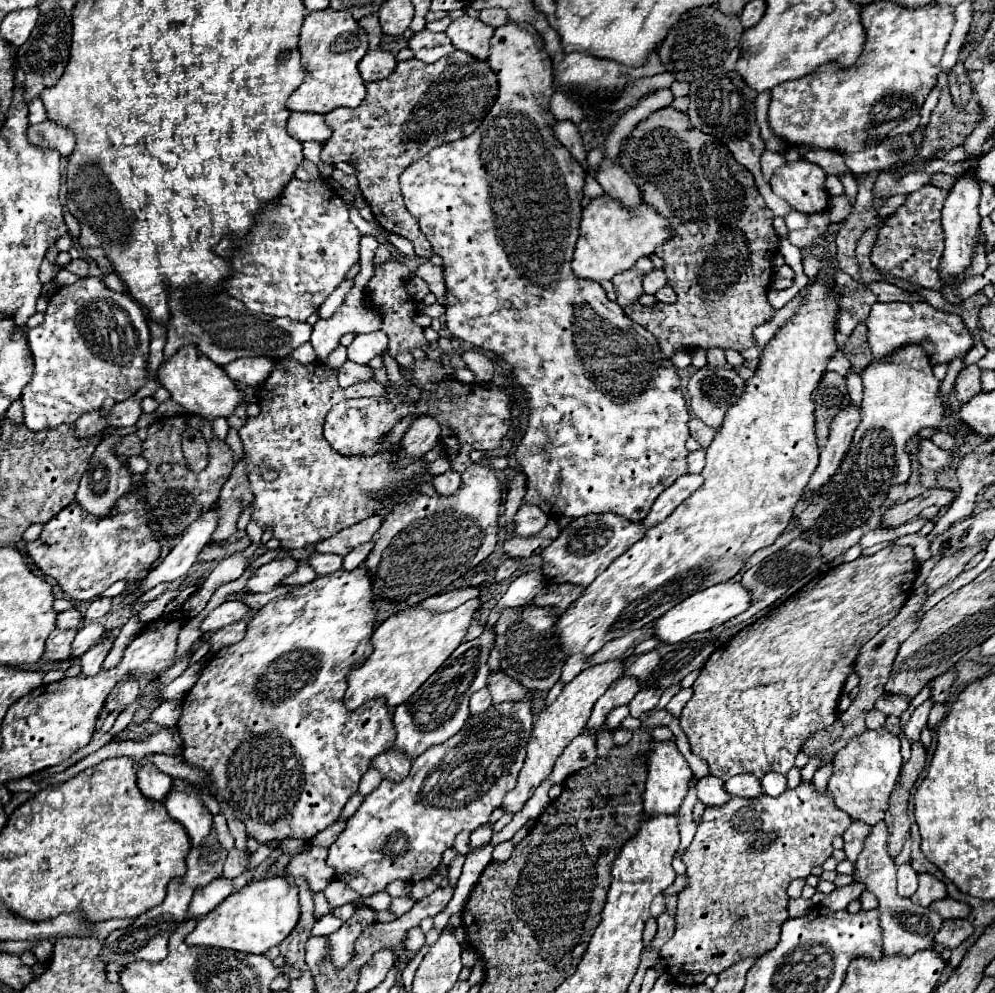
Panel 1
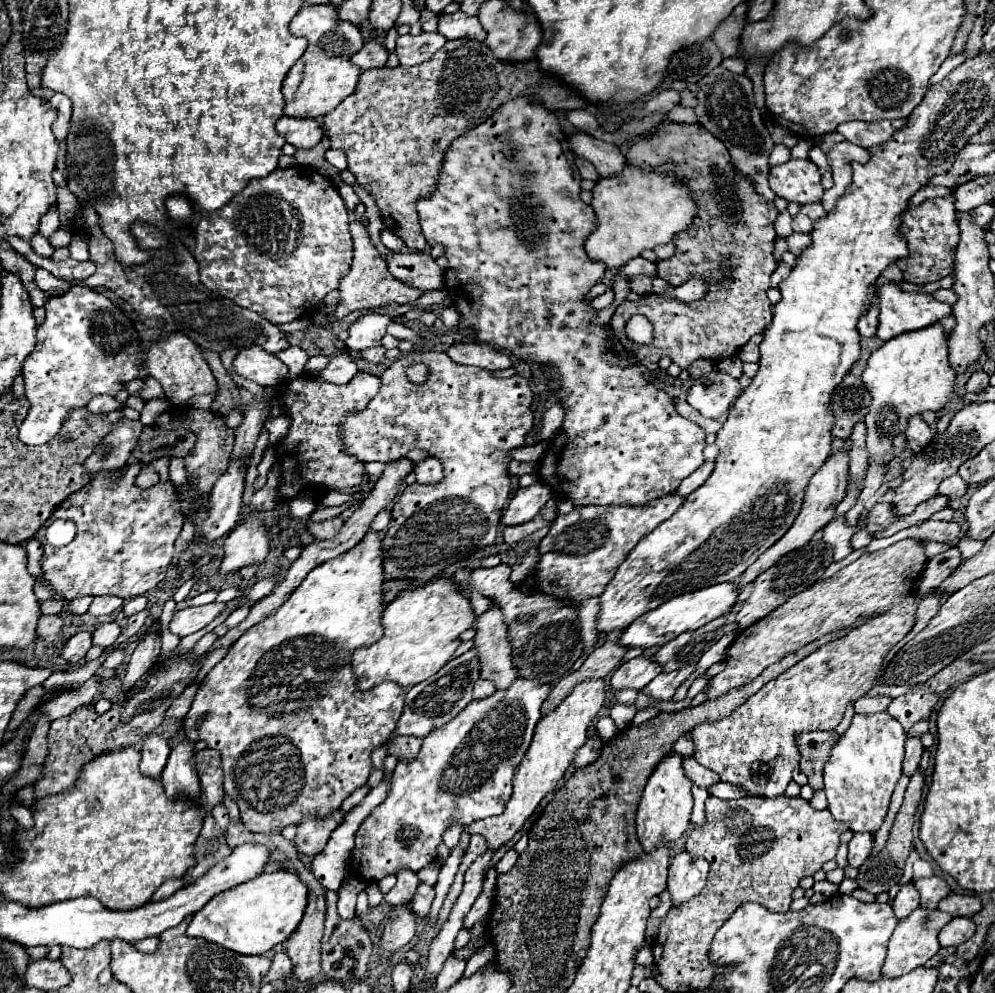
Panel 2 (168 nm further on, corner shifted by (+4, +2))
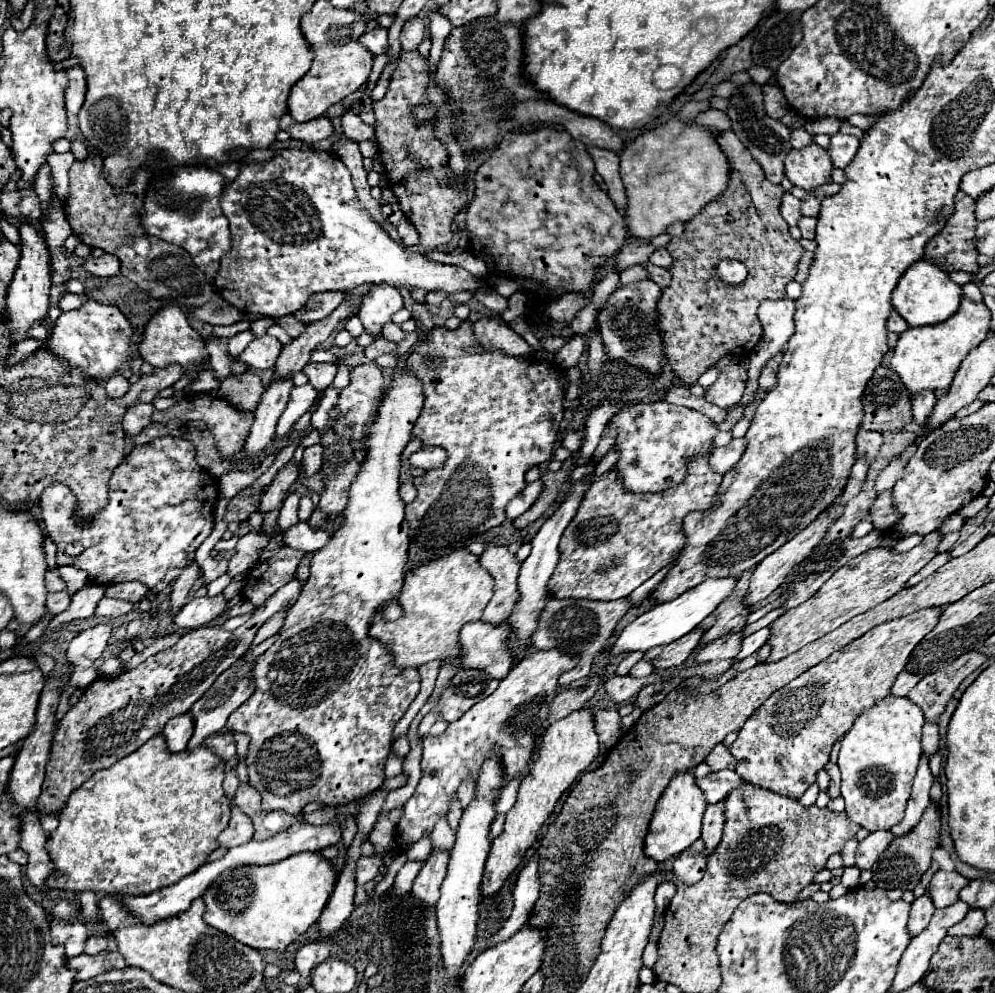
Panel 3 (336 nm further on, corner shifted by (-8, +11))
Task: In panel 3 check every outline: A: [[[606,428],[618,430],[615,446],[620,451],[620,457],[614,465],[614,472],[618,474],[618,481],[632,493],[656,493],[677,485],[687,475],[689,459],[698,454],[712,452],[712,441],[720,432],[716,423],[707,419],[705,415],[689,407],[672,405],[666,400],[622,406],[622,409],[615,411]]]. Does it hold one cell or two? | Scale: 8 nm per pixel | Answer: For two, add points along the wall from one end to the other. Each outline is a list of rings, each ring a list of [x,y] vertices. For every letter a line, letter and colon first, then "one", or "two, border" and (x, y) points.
A: one

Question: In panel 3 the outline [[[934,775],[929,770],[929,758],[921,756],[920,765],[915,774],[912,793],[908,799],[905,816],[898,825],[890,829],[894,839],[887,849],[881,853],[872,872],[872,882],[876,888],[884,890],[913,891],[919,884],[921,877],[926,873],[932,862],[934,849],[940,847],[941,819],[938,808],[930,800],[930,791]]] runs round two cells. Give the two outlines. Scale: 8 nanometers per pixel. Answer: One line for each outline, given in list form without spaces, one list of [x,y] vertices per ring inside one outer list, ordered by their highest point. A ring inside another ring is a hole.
[[[921,756],[920,765],[915,774],[912,793],[908,799],[905,816],[898,825],[890,829],[894,838],[904,838],[904,835],[912,834],[920,823],[927,806],[931,804],[930,791],[933,785],[934,775],[929,770],[929,758]]]
[[[931,803],[927,806],[927,810],[925,810],[920,823],[917,825],[916,830],[912,831],[912,834],[904,835],[904,838],[894,838],[891,841],[887,849],[881,853],[874,867],[870,869],[872,882],[876,888],[887,891],[913,891],[917,887],[921,877],[931,866],[931,853],[933,853],[934,849],[940,847],[941,819],[939,818],[938,808]]]

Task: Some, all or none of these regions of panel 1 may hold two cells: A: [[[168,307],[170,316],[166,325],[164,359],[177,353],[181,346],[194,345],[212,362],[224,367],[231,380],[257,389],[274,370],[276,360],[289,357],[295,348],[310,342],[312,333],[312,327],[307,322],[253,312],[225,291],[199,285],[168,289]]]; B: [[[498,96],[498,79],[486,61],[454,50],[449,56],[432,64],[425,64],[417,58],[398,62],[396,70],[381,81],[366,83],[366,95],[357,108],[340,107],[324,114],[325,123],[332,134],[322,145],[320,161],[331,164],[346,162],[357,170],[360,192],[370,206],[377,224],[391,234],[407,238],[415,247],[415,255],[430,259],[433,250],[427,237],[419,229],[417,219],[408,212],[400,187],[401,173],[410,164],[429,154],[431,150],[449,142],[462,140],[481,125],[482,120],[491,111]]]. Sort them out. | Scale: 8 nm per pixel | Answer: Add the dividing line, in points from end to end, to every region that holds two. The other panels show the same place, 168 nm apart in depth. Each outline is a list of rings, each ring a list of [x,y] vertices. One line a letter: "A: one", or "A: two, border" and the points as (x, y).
A: two, border (275, 361), (264, 355), (252, 355), (238, 357), (224, 367)
B: one

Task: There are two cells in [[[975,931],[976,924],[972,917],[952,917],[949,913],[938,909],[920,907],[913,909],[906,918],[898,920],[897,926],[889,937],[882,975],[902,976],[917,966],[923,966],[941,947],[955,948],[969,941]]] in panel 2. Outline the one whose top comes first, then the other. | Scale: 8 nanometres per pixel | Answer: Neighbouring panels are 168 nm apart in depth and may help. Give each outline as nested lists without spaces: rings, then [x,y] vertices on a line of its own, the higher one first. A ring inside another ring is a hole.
[[[916,908],[906,918],[898,920],[897,926],[889,937],[886,957],[882,967],[882,975],[885,977],[902,976],[923,966],[936,952],[940,950],[938,934],[949,923],[952,916],[938,909]]]
[[[952,917],[938,934],[939,944],[944,948],[955,948],[969,941],[975,931],[976,924],[972,917]]]

